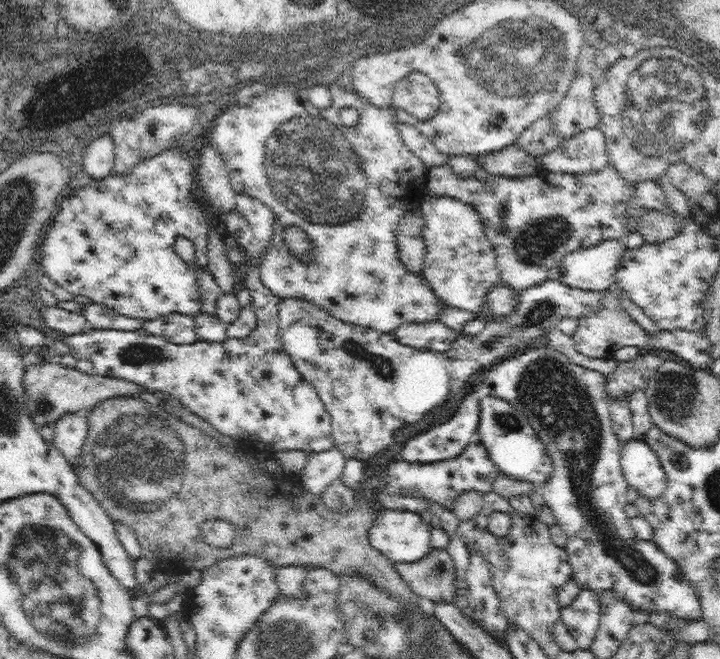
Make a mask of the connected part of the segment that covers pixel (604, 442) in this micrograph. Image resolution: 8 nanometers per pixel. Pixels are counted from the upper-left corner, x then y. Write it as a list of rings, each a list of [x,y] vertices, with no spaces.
[[[548,344],[532,348],[523,354],[520,352],[512,359],[489,366],[483,385],[490,388],[490,394],[507,400],[527,418],[553,462],[553,471],[539,491],[544,504],[554,513],[557,524],[566,533],[564,548],[572,567],[572,579],[582,589],[594,590],[596,594],[602,594],[604,590],[615,590],[635,610],[648,614],[668,612],[683,622],[702,620],[698,593],[686,581],[685,576],[682,576],[678,565],[653,540],[639,540],[624,512],[624,506],[629,503],[629,484],[620,464],[624,444],[620,443],[618,435],[612,429],[610,412],[613,400],[608,395],[606,380],[597,370],[574,364],[566,354]]]

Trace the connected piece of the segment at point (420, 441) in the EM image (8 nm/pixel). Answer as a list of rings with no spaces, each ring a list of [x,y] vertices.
[[[472,391],[470,396],[463,398],[456,413],[441,425],[436,425],[428,432],[410,438],[402,450],[404,462],[432,463],[458,456],[470,443],[476,441],[476,432],[479,425],[480,400]]]

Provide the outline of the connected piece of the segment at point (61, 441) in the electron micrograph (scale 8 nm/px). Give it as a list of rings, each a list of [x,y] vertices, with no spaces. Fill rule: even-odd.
[[[82,410],[76,414],[65,414],[56,421],[53,443],[62,453],[62,456],[74,467],[81,455],[81,448],[87,438],[88,423],[87,411]]]

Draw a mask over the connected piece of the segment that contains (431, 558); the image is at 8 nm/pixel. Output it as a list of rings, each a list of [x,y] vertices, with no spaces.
[[[431,547],[422,560],[396,563],[395,569],[418,597],[455,604],[455,568],[447,549]]]

